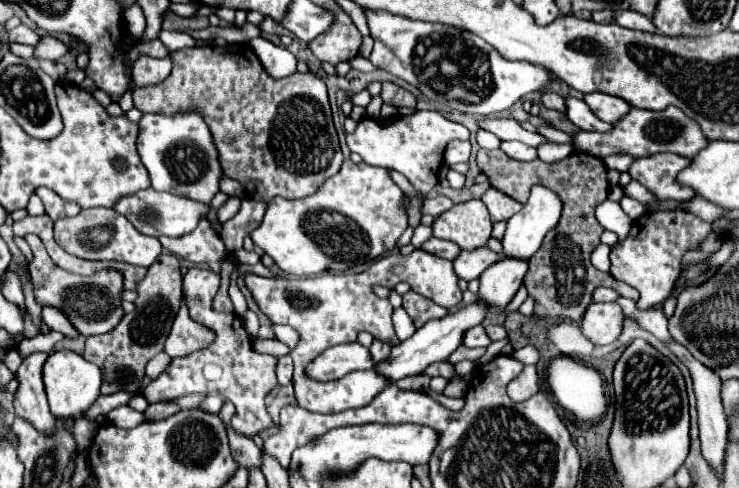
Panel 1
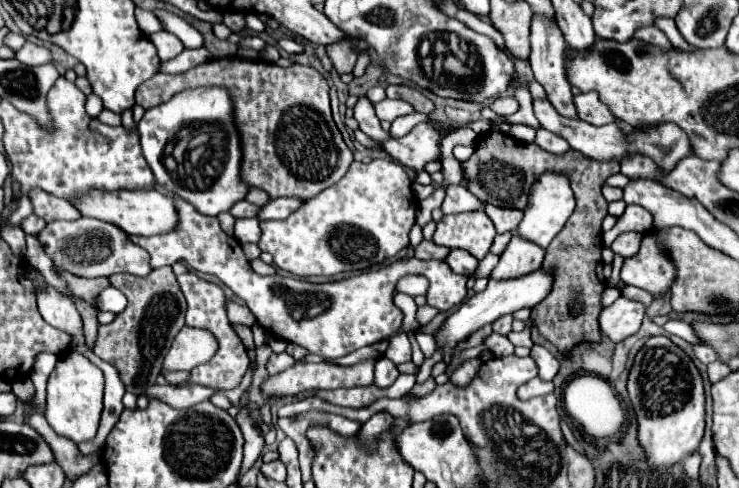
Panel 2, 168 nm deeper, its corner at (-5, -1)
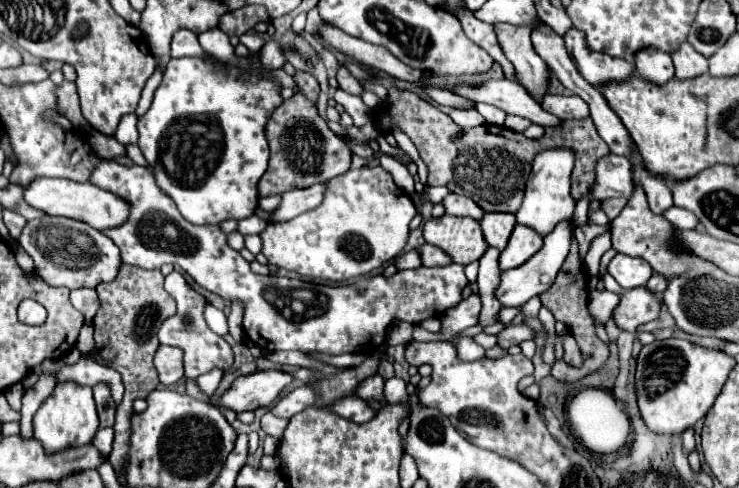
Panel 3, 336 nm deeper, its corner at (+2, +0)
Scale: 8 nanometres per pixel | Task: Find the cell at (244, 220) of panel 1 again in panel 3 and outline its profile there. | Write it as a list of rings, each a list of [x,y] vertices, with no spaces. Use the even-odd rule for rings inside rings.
[[[324,183],[312,185],[308,189],[292,189],[288,193],[282,193],[280,205],[270,213],[270,221],[288,221],[304,211],[314,209],[320,205],[324,195]]]

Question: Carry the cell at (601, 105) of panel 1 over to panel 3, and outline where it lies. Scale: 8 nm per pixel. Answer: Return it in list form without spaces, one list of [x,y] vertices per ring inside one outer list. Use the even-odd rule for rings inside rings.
[[[544,95],[542,101],[544,109],[548,109],[548,113],[568,121],[568,119],[586,119],[590,115],[588,103],[582,97],[576,95]]]

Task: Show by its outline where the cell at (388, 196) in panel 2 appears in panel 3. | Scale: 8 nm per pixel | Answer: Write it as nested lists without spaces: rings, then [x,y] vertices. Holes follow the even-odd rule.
[[[382,165],[372,169],[350,169],[326,181],[324,201],[316,209],[292,221],[268,223],[260,233],[262,253],[268,263],[302,277],[346,281],[370,273],[400,255],[408,243],[408,223],[414,215],[414,203],[394,187],[392,175]]]

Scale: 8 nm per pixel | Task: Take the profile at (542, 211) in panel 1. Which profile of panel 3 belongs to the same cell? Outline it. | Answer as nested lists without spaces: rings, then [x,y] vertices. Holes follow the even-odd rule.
[[[550,149],[538,153],[532,161],[532,173],[526,181],[524,203],[516,213],[520,225],[534,229],[540,237],[546,237],[560,221],[570,219],[574,215],[574,201],[570,197],[570,173],[574,167],[572,151],[568,149]]]

